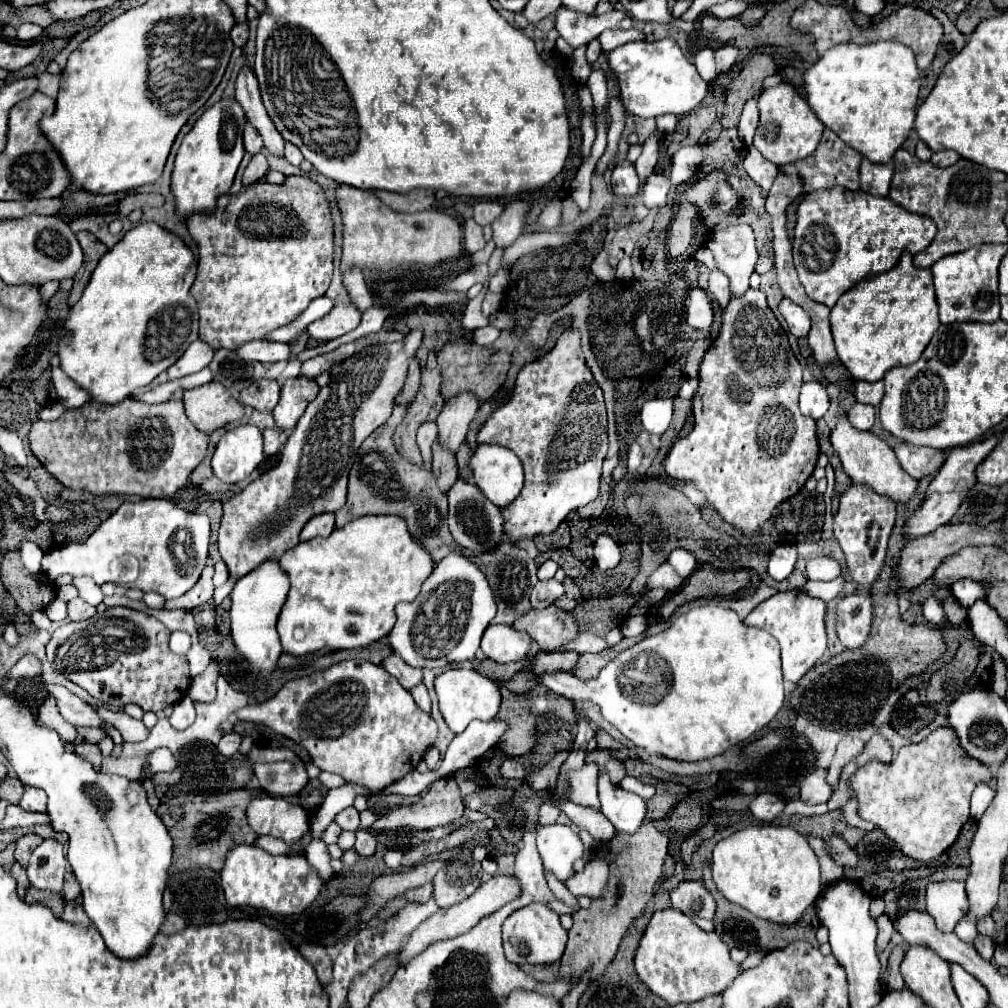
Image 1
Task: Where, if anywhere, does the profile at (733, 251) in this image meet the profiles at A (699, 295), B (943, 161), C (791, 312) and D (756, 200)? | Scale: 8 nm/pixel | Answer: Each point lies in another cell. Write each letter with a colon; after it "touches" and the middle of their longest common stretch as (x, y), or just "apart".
A: apart
B: apart
C: apart
D: touches (755, 240)

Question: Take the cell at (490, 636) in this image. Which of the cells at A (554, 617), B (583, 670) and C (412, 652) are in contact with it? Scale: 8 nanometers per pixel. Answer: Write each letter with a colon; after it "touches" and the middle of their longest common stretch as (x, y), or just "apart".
A: touches (522, 630)
B: apart
C: touches (481, 636)

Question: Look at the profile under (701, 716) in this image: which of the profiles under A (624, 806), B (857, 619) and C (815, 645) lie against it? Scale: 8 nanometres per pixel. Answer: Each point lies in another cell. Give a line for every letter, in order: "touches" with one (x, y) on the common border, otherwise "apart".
A: apart
B: apart
C: touches (777, 644)

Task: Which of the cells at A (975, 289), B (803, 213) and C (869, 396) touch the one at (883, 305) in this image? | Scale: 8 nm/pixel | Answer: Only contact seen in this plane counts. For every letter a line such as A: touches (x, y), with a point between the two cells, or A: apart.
A: touches (935, 295)
B: touches (872, 277)
C: touches (867, 381)

